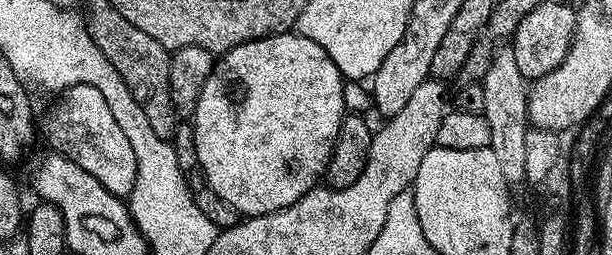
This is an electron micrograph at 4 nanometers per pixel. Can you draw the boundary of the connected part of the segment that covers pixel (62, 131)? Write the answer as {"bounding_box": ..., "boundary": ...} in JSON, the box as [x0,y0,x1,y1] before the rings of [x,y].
{"bounding_box":[41,84,137,197],"boundary":[[[70,84],[56,100],[59,101],[41,116],[41,136],[47,139],[46,147],[77,162],[81,170],[93,174],[93,178],[115,196],[130,197],[137,178],[137,158],[129,137],[121,131],[121,126],[117,126],[117,118],[113,118],[105,94],[101,94],[97,86]]]}

